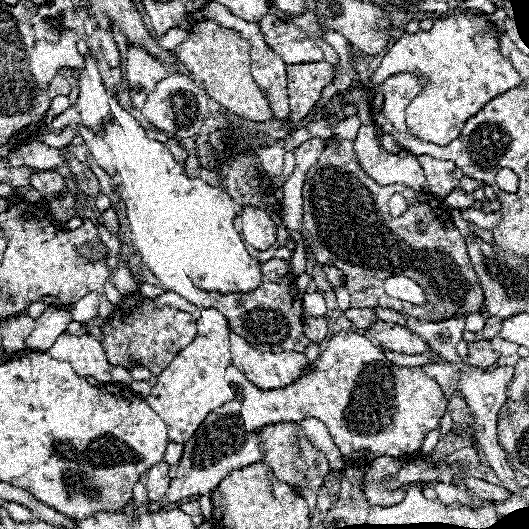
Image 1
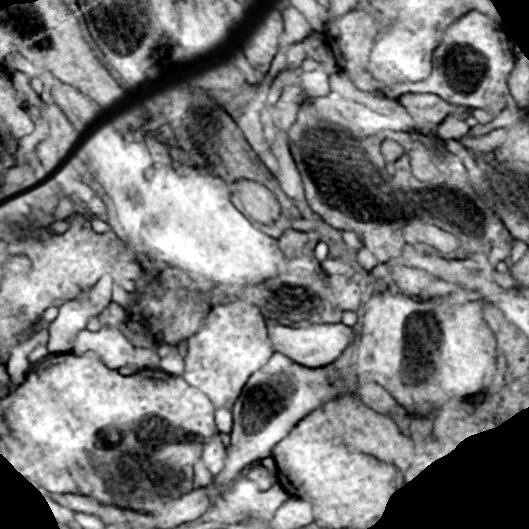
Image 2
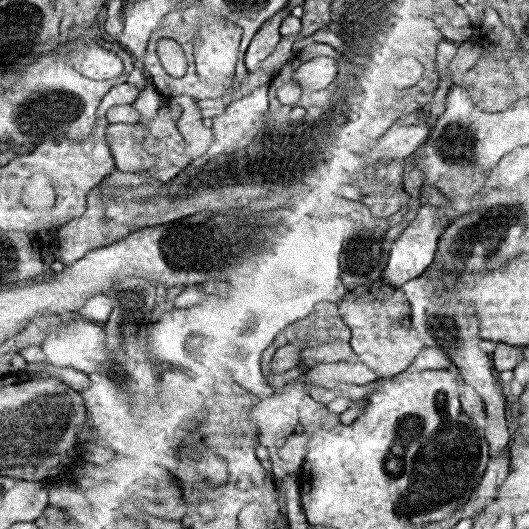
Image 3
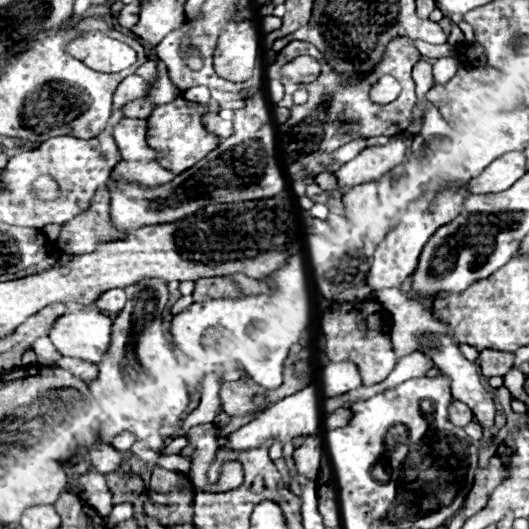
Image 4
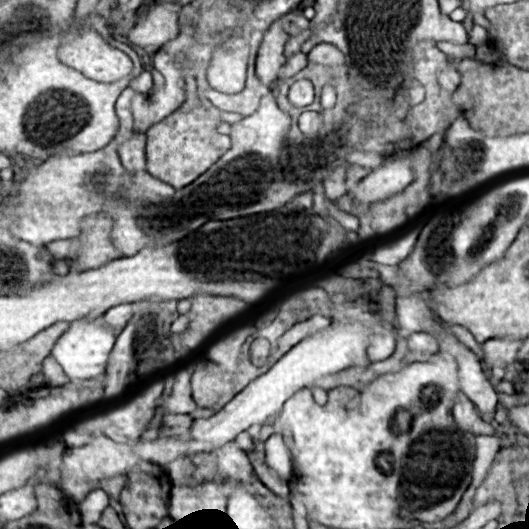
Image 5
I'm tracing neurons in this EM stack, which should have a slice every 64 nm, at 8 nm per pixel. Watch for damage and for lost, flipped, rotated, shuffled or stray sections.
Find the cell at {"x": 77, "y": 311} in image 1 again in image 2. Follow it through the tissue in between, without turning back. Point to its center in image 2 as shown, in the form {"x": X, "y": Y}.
{"x": 101, "y": 295}

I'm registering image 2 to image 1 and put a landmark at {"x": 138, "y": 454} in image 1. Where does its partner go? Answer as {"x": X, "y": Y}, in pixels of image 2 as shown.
{"x": 188, "y": 431}

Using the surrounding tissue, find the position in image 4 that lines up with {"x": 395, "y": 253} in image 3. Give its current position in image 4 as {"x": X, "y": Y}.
{"x": 378, "y": 260}

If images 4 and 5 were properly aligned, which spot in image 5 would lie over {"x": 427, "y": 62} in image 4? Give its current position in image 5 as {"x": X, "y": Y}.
{"x": 450, "y": 63}

